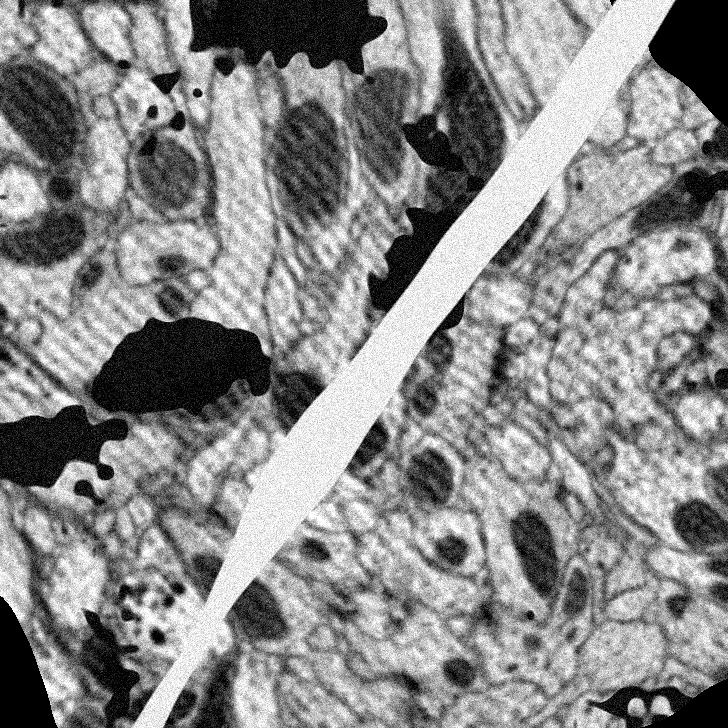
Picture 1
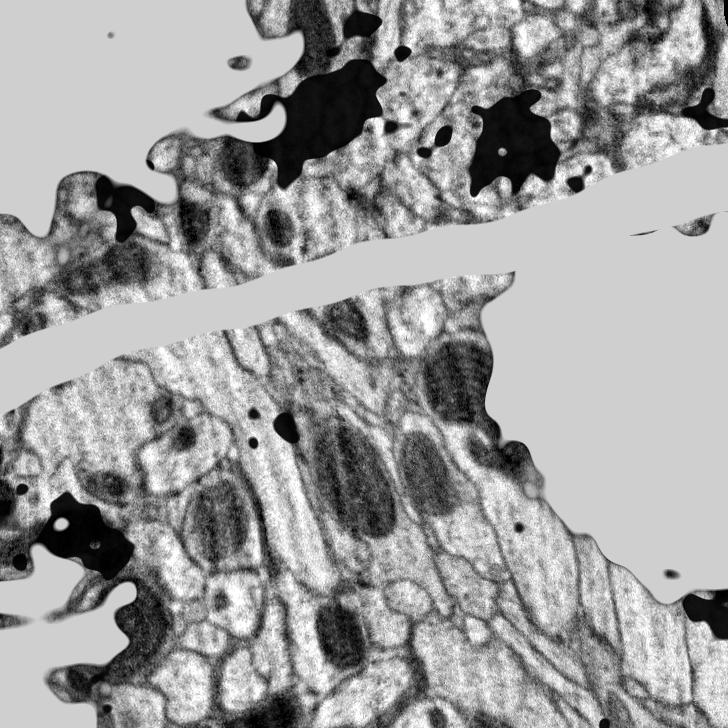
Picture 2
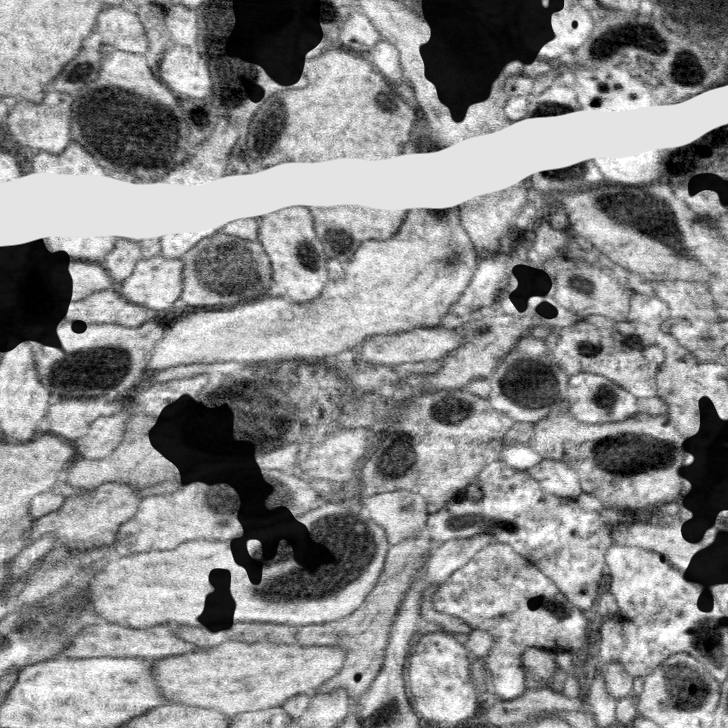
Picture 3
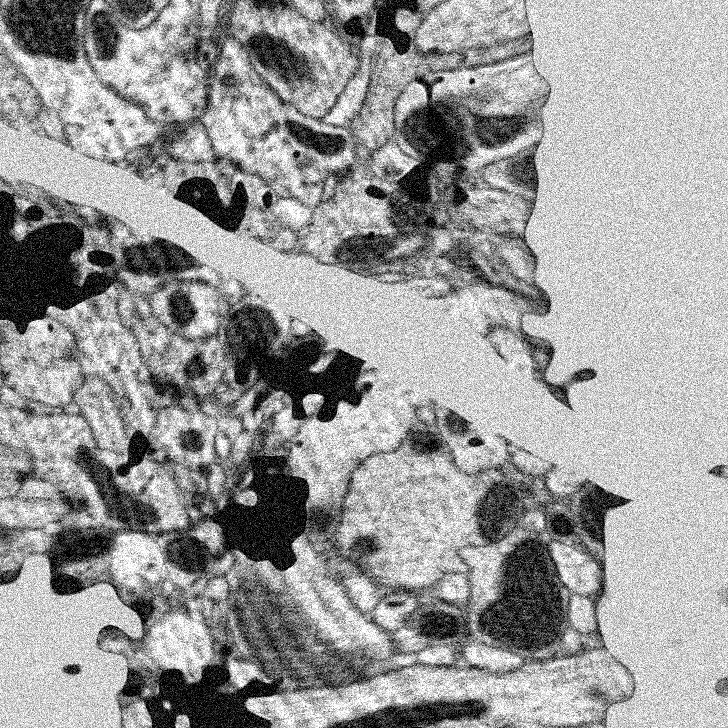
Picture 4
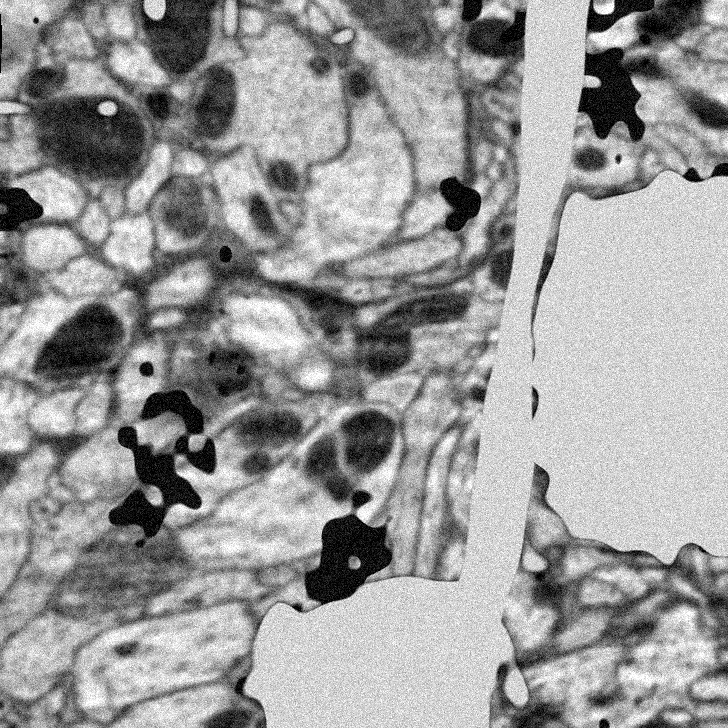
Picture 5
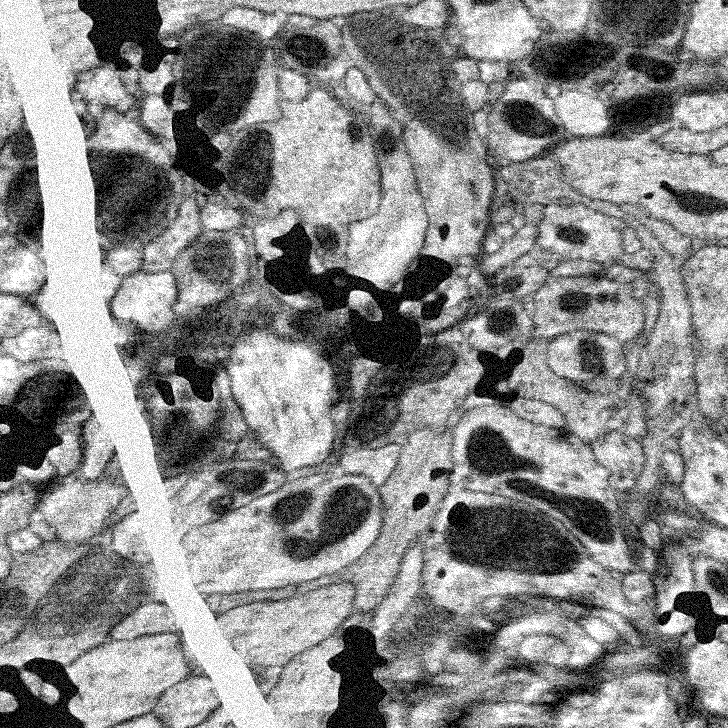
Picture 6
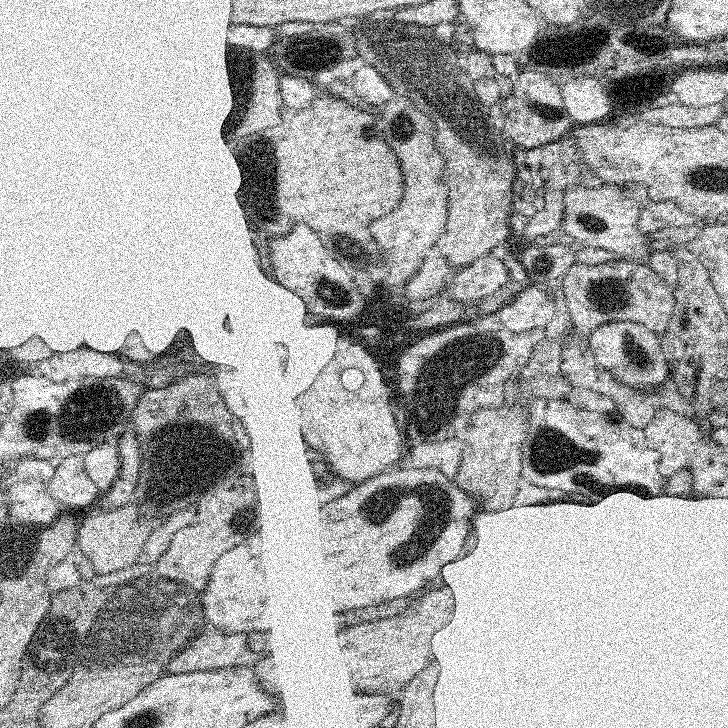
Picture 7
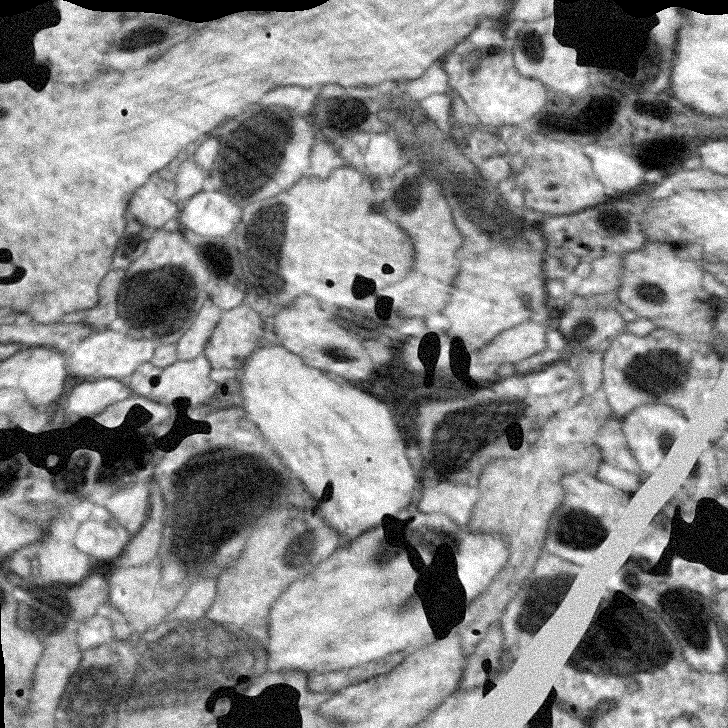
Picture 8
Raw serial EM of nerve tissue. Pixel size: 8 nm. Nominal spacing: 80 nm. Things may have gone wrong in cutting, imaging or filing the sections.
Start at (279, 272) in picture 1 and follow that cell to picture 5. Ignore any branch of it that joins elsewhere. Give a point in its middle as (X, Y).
(412, 257)

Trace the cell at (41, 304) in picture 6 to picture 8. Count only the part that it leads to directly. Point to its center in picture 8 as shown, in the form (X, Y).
(142, 379)

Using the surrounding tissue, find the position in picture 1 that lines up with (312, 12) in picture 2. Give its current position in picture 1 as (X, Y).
(544, 562)

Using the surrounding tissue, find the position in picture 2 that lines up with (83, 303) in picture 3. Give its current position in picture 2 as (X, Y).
(272, 671)

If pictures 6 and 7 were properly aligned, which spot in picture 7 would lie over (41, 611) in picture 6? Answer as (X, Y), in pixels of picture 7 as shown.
(84, 652)

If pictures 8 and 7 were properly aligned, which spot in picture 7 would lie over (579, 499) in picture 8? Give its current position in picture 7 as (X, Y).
(556, 425)

